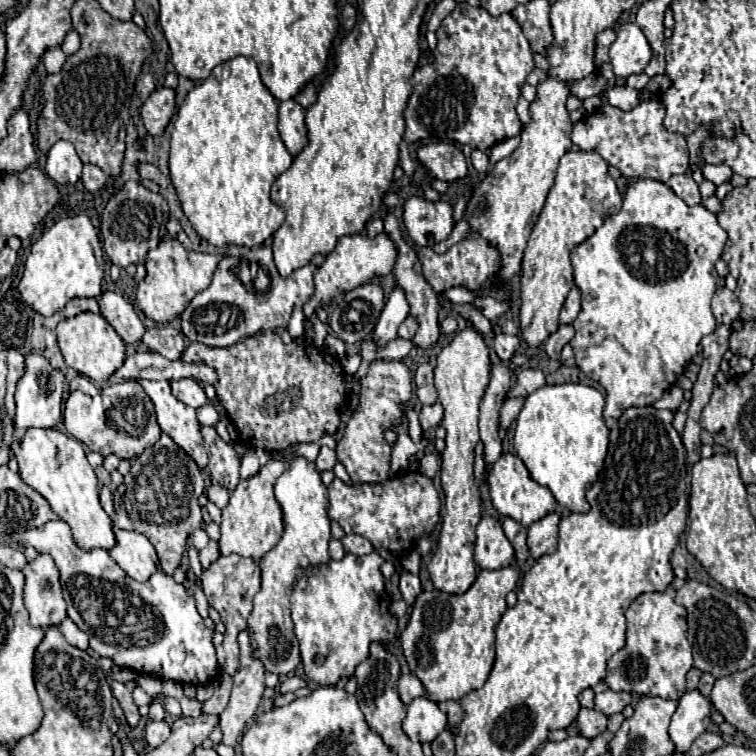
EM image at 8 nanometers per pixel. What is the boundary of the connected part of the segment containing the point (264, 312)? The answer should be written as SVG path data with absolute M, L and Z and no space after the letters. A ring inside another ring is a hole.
M262 244L258 248L252 248L248 250L242 258L234 258L234 256L224 256L222 262L218 264L216 272L214 272L214 278L212 278L212 284L202 290L200 294L194 296L194 300L188 304L188 308L182 312L180 316L180 326L182 326L182 332L184 336L190 340L190 342L202 342L206 346L212 346L212 348L228 348L228 346L234 346L246 338L250 338L252 334L260 332L260 330L278 330L278 328L286 328L288 326L288 318L292 314L292 308L294 306L302 306L312 294L314 294L314 280L312 280L312 274L314 274L314 266L304 266L302 270L294 270L286 280L278 274L276 266L274 266L274 260L272 260L272 246L270 244ZM242 258L248 262L248 264L256 264L260 266L262 270L268 270L270 274L270 290L266 292L254 292L250 288L246 288L240 280L240 276L236 274L236 266L240 266Z

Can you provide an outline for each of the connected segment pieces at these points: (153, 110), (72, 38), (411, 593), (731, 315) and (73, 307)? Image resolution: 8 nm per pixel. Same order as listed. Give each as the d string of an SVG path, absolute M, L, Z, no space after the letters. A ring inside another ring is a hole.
M170 88L154 90L140 110L140 116L142 116L142 122L148 130L148 134L162 136L164 128L168 126L172 114L174 114L174 108L176 108L174 90L170 90Z
M68 32L66 40L64 40L64 44L62 44L60 48L62 48L62 52L64 52L66 56L74 54L74 52L80 48L80 38L78 38L78 34L76 34L76 32Z
M404 572L400 576L400 592L402 592L402 598L406 604L412 604L416 600L416 596L422 592L422 586L420 586L420 578L412 572Z
M728 288L718 290L712 298L712 312L718 324L730 326L734 320L738 320L738 314L740 314L740 302L736 294L730 292Z
M72 298L72 300L64 306L64 310L62 310L60 314L62 314L64 318L72 318L72 316L84 312L84 310L88 310L88 312L98 312L98 302L96 302L96 298Z

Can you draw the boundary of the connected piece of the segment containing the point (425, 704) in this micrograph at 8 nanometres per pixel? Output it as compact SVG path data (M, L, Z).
M428 696L414 698L408 704L408 716L402 722L410 740L432 742L448 726L448 716Z

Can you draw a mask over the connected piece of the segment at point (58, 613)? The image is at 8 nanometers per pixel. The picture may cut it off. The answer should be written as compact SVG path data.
M38 554L24 566L26 586L24 604L30 612L30 624L48 628L66 618L66 602L60 586L60 572L48 554Z

